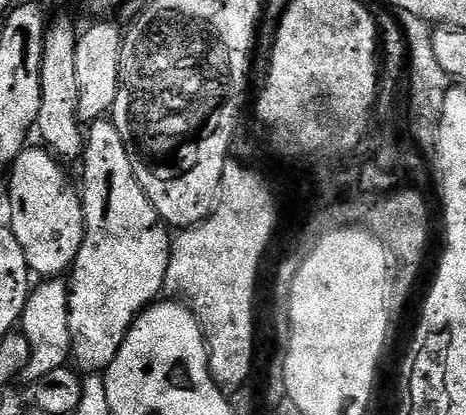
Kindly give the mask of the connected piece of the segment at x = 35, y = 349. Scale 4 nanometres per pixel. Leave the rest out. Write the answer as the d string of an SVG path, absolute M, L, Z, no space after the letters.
M45 278L41 284L30 291L23 306L19 321L19 331L30 344L30 356L23 371L24 379L36 382L43 374L59 370L70 363L73 347L71 346L71 326L69 325L69 286L61 278Z

